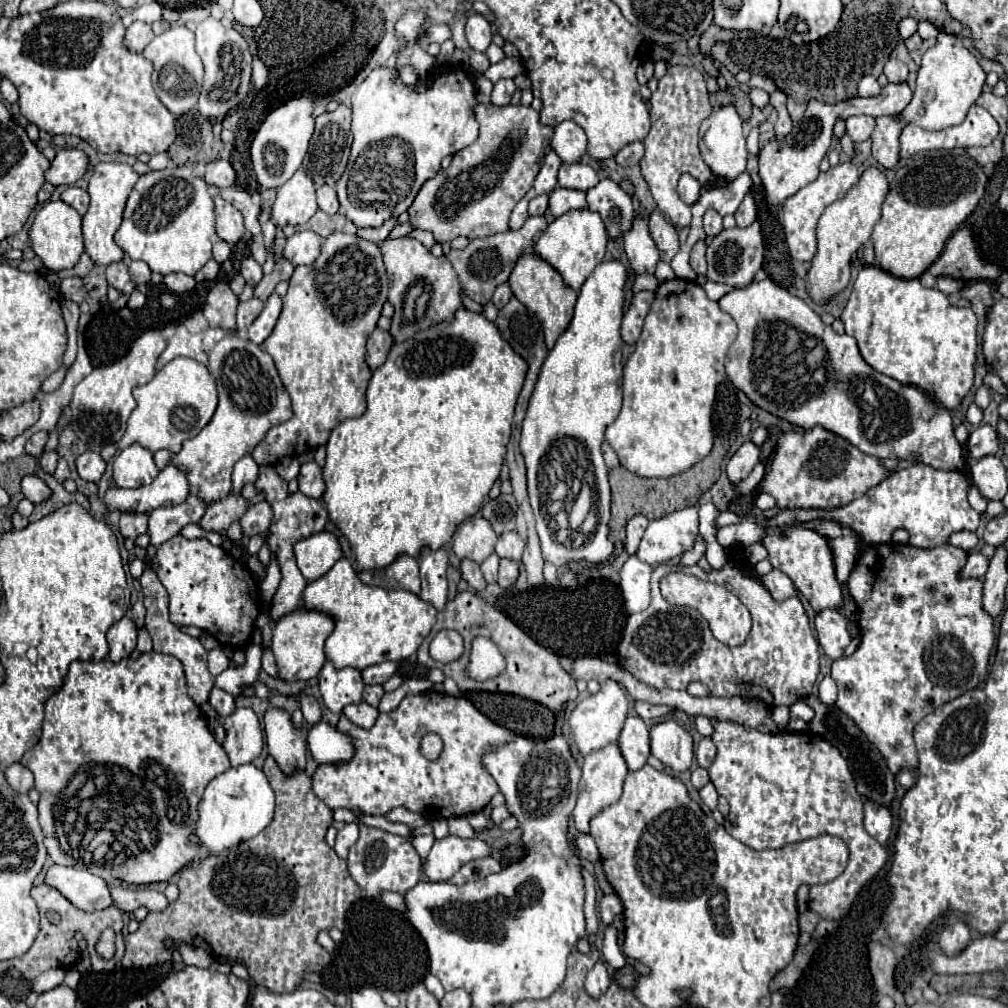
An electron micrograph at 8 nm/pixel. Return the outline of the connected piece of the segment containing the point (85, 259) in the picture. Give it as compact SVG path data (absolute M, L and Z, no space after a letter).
M84 252L84 254L80 256L80 262L78 262L74 268L70 268L70 270L62 270L57 274L60 279L64 279L66 276L80 276L80 278L84 278L86 274L90 274L92 268L94 268L94 264L92 264L90 256Z

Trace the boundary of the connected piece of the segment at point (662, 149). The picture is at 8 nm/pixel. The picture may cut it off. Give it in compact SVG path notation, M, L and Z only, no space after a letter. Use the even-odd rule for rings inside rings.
M670 66L668 72L658 80L658 90L650 98L652 128L644 138L646 154L640 160L640 168L658 208L664 212L664 216L670 218L676 228L690 226L690 206L684 204L676 192L680 174L688 172L698 182L708 182L708 178L712 176L698 150L698 128L710 114L712 106L708 102L704 74L692 66Z

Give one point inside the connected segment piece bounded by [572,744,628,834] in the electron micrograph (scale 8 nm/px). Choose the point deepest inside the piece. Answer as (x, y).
(603, 772)

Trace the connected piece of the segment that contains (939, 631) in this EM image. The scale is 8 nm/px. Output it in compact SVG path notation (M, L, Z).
M880 544L880 546L866 550L850 574L850 594L856 600L858 610L860 610L862 640L850 658L840 658L840 660L834 660L834 664L832 664L832 678L838 684L836 706L850 720L854 720L854 724L864 732L864 736L878 748L878 752L884 756L892 774L898 774L902 768L916 768L918 766L918 752L916 752L916 746L912 740L914 726L924 716L928 716L936 706L942 706L942 704L954 700L956 696L960 696L962 692L976 688L986 678L988 660L990 660L988 656L993 651L996 642L994 620L982 608L982 582L974 580L974 578L968 578L968 580L956 578L956 570L960 570L960 566L964 566L966 558L968 558L968 554L956 546L940 546L940 548L932 548L932 550L922 550L922 548L914 548L908 544Z

